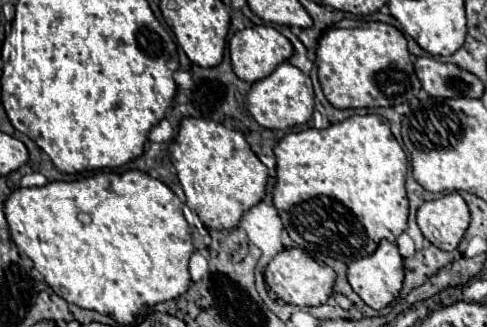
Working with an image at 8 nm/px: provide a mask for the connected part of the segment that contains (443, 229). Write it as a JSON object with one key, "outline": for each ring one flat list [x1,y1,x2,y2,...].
{"outline":[[448,193,434,201,424,201,416,213,422,235,442,251,454,251,470,225,470,211,460,193]]}

